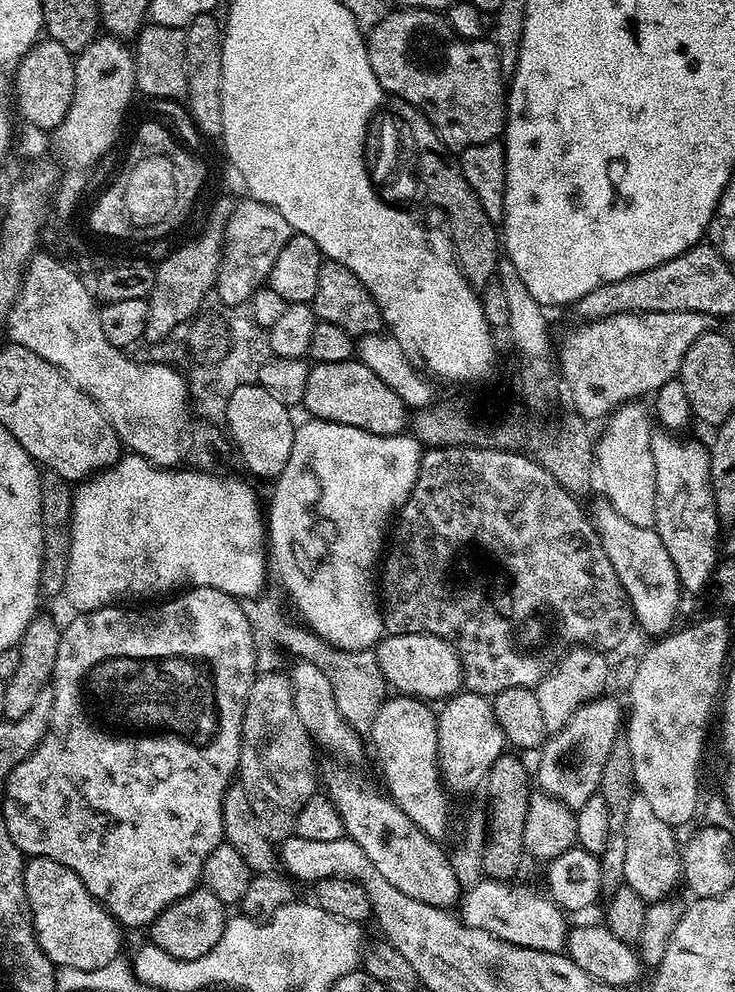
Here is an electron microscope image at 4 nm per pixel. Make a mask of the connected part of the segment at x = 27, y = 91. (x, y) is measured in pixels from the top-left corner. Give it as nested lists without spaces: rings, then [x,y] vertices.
[[[46,38],[39,41],[35,48],[27,53],[20,61],[14,77],[14,94],[18,96],[17,111],[21,112],[21,119],[30,125],[37,126],[45,132],[54,132],[58,125],[65,120],[69,112],[70,104],[73,102],[74,92],[74,66],[75,59],[64,46],[56,41]]]

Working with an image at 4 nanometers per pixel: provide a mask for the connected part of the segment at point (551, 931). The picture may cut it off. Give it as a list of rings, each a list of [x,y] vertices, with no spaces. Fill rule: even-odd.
[[[481,879],[481,884],[476,884],[472,889],[465,891],[462,896],[462,903],[458,908],[458,915],[465,924],[471,928],[489,932],[499,940],[510,942],[514,946],[522,946],[530,950],[546,950],[547,952],[564,952],[570,931],[569,917],[563,908],[553,899],[549,898],[543,891],[535,892],[524,884],[509,882],[506,880]]]

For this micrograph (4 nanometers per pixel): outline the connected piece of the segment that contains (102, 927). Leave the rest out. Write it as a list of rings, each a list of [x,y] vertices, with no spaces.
[[[33,856],[24,865],[24,885],[36,941],[53,964],[61,968],[74,966],[74,970],[98,970],[98,966],[106,966],[121,955],[122,925],[92,897],[74,870],[54,862],[54,858]]]

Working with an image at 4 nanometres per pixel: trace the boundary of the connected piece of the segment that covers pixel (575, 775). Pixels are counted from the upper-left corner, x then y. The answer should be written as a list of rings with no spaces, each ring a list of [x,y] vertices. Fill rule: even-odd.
[[[603,696],[590,703],[582,705],[576,711],[571,722],[563,728],[562,732],[555,733],[549,737],[541,751],[542,758],[538,764],[536,773],[537,785],[548,795],[558,799],[567,807],[579,810],[601,789],[603,774],[612,756],[613,748],[619,743],[624,728],[624,712],[622,706],[610,696]]]

